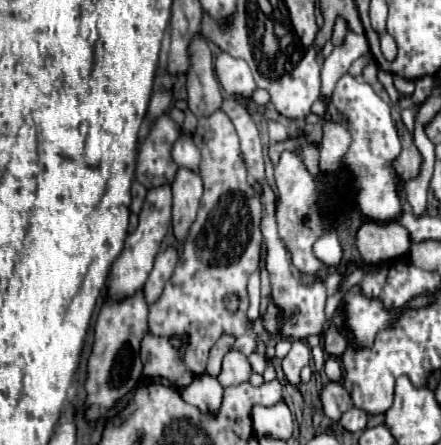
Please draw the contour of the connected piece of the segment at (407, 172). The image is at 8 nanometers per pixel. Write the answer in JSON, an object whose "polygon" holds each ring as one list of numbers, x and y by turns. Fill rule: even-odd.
{"polygon":[[392,109,392,119,394,119,394,125,398,129,398,135,400,135,400,141,402,141,402,155,396,159,394,167,398,171,398,175,406,181,406,179,414,179,418,177,420,173,420,167,422,167,422,155,418,153,418,147,414,145,412,141,412,135,408,133,408,129,404,127,402,119,400,119,400,111,394,111]]}

